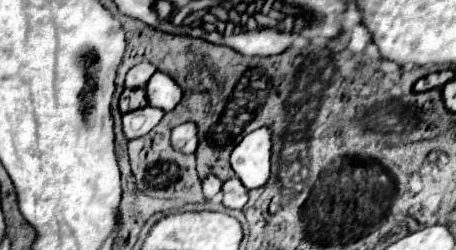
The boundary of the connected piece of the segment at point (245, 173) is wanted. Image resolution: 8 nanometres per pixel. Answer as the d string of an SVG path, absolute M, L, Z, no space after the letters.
M258 128L244 136L244 140L232 152L232 168L242 184L252 190L260 188L270 178L270 154L272 154L272 130Z

